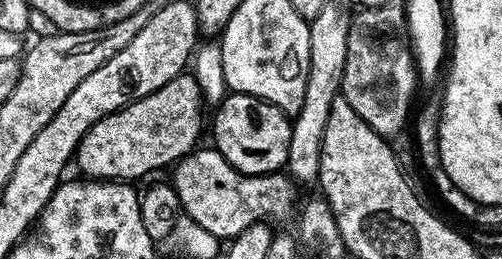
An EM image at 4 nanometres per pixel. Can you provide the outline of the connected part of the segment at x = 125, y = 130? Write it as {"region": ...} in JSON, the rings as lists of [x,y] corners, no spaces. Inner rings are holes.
{"region":[[[184,71],[176,79],[164,83],[160,91],[152,91],[144,95],[144,99],[125,105],[112,115],[97,121],[82,136],[76,150],[76,162],[78,161],[79,167],[86,172],[83,174],[87,178],[113,179],[127,183],[137,182],[137,177],[142,177],[153,169],[162,169],[165,165],[173,166],[199,144],[198,136],[202,133],[202,105],[204,106],[204,98],[196,79]]]}

